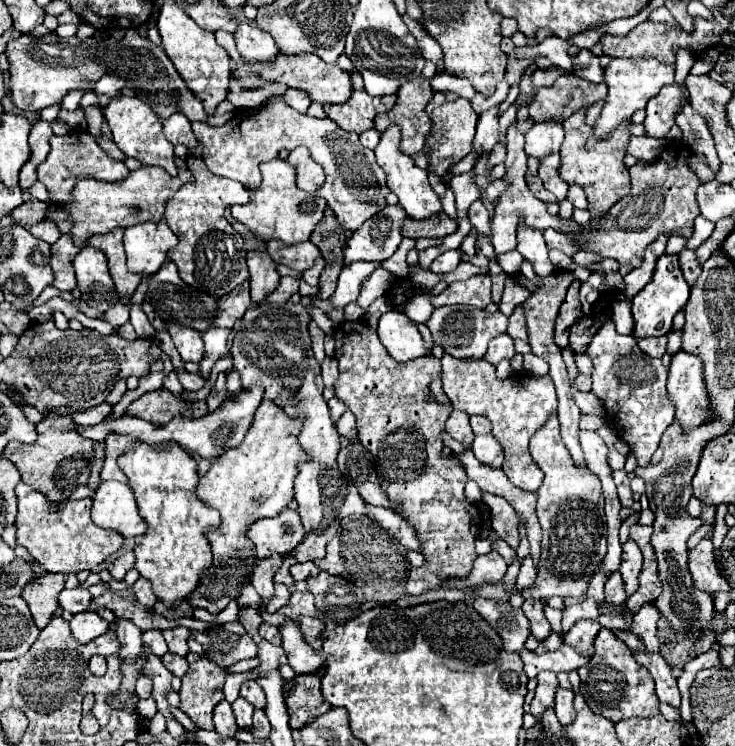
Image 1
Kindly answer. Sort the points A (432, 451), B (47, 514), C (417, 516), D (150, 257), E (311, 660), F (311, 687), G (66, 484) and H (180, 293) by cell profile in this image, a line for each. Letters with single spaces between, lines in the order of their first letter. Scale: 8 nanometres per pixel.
A C
B
D
E
F
G
H

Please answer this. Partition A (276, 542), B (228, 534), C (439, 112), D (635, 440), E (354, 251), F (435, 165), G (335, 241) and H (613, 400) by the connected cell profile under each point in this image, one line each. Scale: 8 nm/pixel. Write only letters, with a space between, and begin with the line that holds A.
A
B
C F
D H
E
G

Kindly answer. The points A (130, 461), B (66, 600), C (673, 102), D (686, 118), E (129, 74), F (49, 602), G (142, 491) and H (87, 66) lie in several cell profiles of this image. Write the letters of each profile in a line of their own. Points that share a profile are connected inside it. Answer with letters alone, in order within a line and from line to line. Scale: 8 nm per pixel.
A G
B
C
D
E H
F

